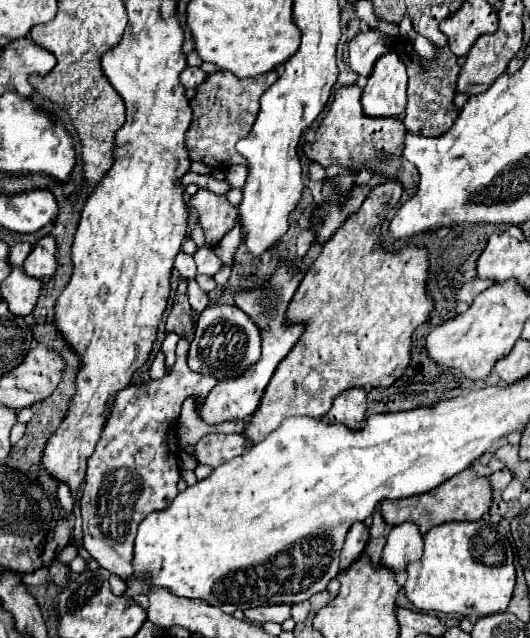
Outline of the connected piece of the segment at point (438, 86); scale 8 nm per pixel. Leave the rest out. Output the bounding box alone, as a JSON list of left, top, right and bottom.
[392,39,458,137]

